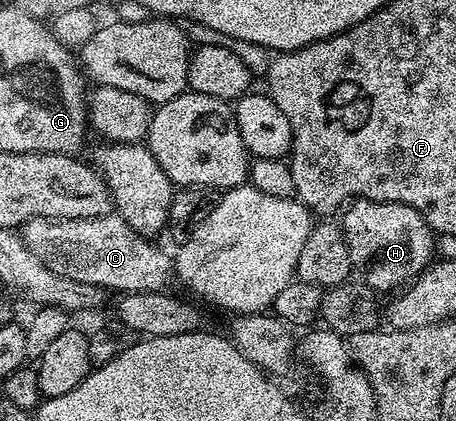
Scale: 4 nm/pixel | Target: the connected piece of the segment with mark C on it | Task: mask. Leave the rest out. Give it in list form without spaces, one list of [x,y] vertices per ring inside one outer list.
[[[115,212],[103,214],[100,218],[32,218],[24,223],[22,227],[22,239],[30,252],[34,252],[34,256],[38,256],[38,260],[42,260],[42,264],[46,268],[50,268],[50,272],[54,272],[58,276],[64,276],[66,280],[76,280],[78,284],[94,284],[108,292],[111,292],[111,290],[116,290],[115,292],[131,292],[134,290],[158,290],[164,292],[169,289],[168,281],[171,283],[174,278],[173,255],[171,253],[163,254],[152,243],[155,241],[149,240],[145,235],[139,234],[134,228],[130,228],[130,224],[126,224],[126,220],[122,220],[119,214]]]

